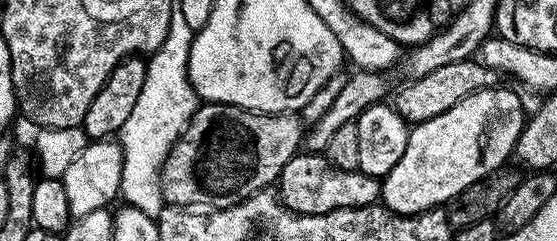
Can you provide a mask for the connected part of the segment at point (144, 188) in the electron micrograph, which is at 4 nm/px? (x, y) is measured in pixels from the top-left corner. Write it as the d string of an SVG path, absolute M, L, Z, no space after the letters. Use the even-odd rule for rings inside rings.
M166 42L148 57L143 90L135 102L135 110L131 110L119 133L123 150L120 199L128 207L143 210L143 214L154 218L163 207L161 168L171 146L181 137L181 132L189 125L189 120L199 107L198 94L189 81L189 44L173 43Z

